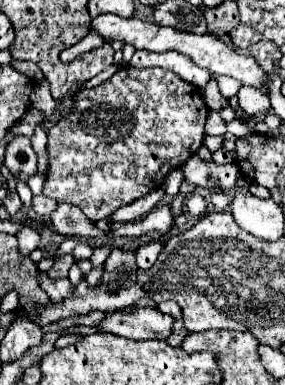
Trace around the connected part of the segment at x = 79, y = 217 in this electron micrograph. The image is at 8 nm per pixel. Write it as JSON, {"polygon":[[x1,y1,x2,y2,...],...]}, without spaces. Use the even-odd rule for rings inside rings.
{"polygon":[[59,204,57,210,51,214,51,220,55,224,55,230,59,234,67,234,67,236,77,234,77,236,85,236,85,238,105,238,113,232,113,230,95,228,95,224,89,222,85,218,85,214,73,204]]}

